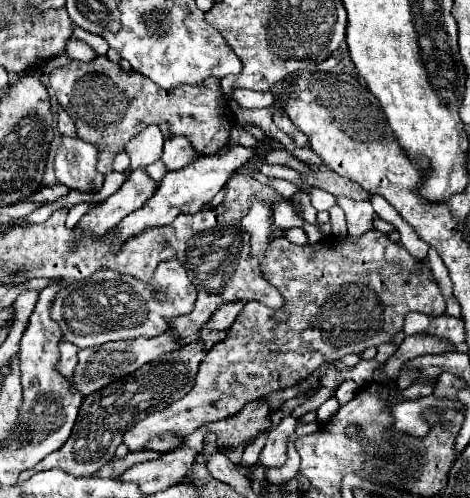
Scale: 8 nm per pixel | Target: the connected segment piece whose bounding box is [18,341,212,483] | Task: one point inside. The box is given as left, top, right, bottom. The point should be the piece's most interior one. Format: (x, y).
(105, 416)

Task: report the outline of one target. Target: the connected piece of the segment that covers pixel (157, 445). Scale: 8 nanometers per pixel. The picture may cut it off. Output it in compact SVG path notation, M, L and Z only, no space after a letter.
M164 435L164 437L154 437L146 449L152 449L152 451L160 451L160 453L166 453L174 447L180 447L182 443L182 437L176 437L176 435Z

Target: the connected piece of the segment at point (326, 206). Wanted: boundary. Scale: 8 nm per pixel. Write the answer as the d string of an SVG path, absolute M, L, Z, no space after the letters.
M314 188L308 194L310 195L312 206L318 212L328 211L331 207L337 205L336 197L324 190Z

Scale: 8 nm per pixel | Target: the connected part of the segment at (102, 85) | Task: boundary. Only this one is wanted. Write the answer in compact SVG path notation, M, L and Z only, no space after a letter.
M96 57L86 63L70 61L64 67L52 69L50 85L60 105L74 121L80 139L90 141L100 149L102 163L98 163L98 169L104 175L114 171L114 157L126 151L130 139L148 125L166 125L172 135L184 135L190 139L194 149L202 155L220 151L232 129L232 121L224 109L226 103L220 97L218 79L206 79L200 87L186 85L166 91L136 71L122 71L118 63L110 63L106 57Z

